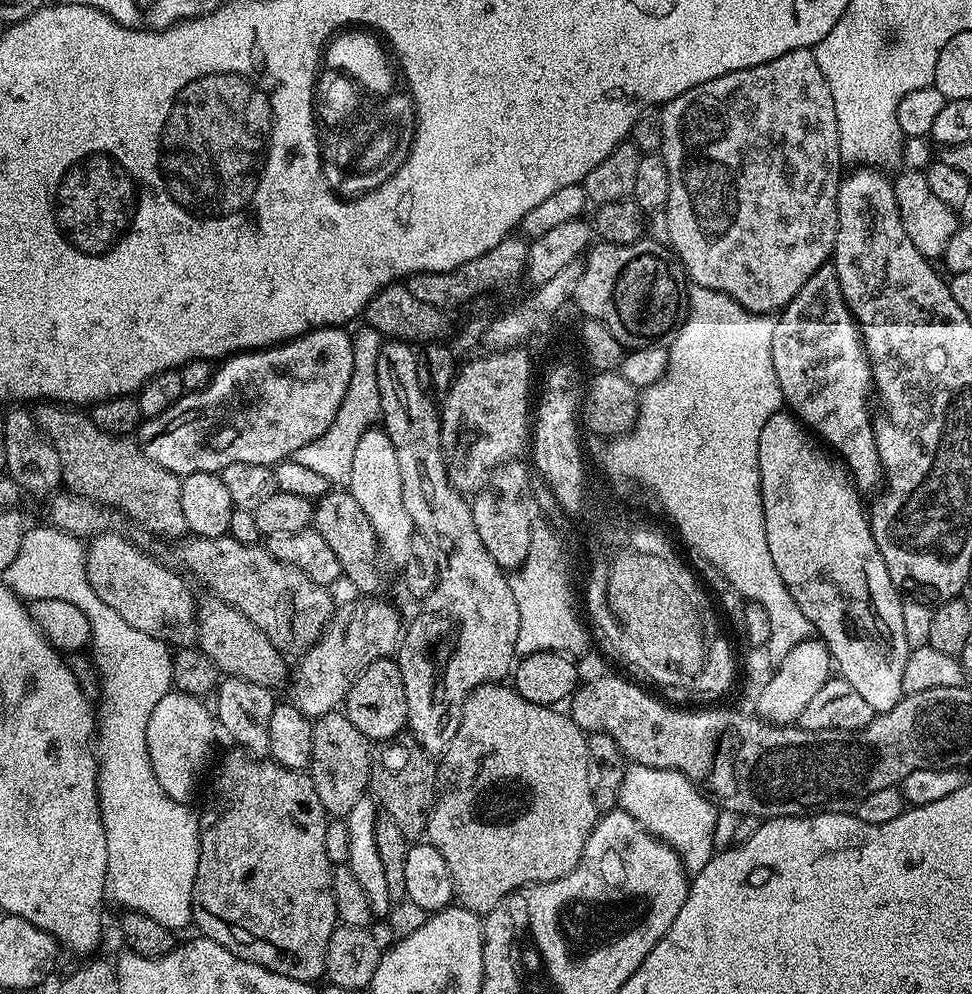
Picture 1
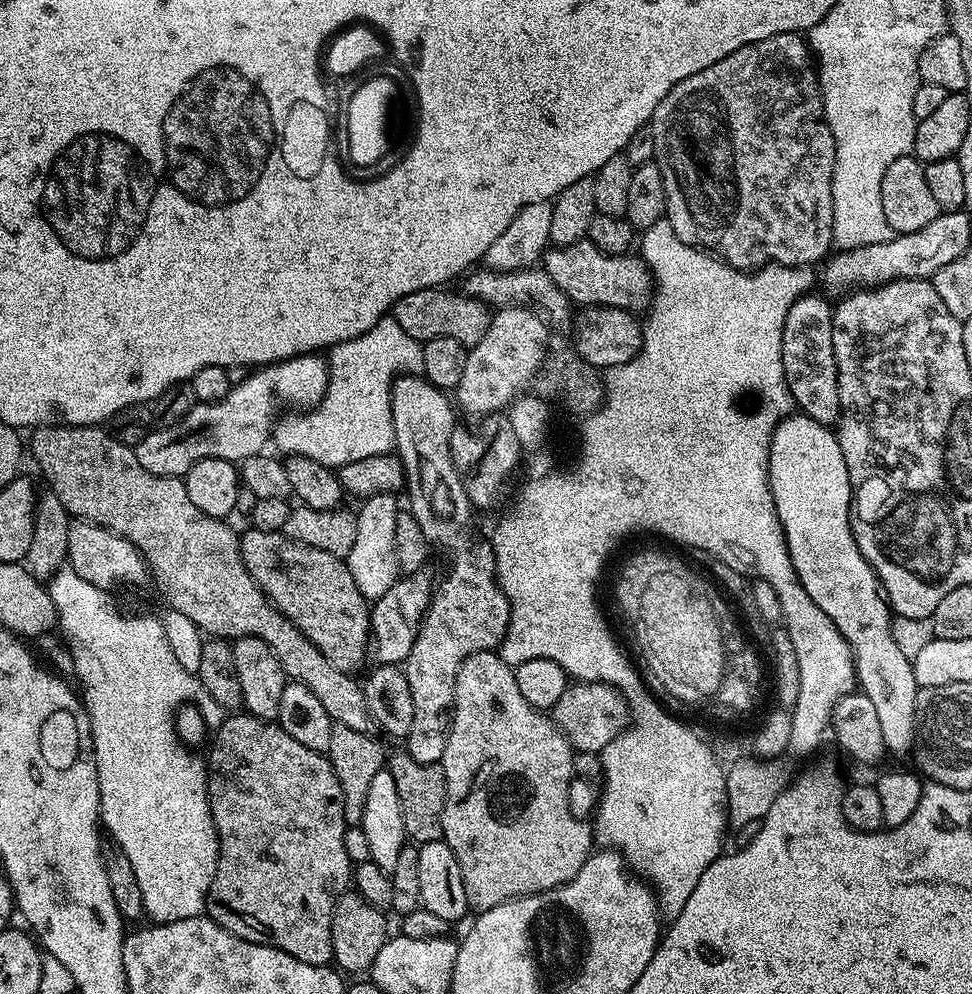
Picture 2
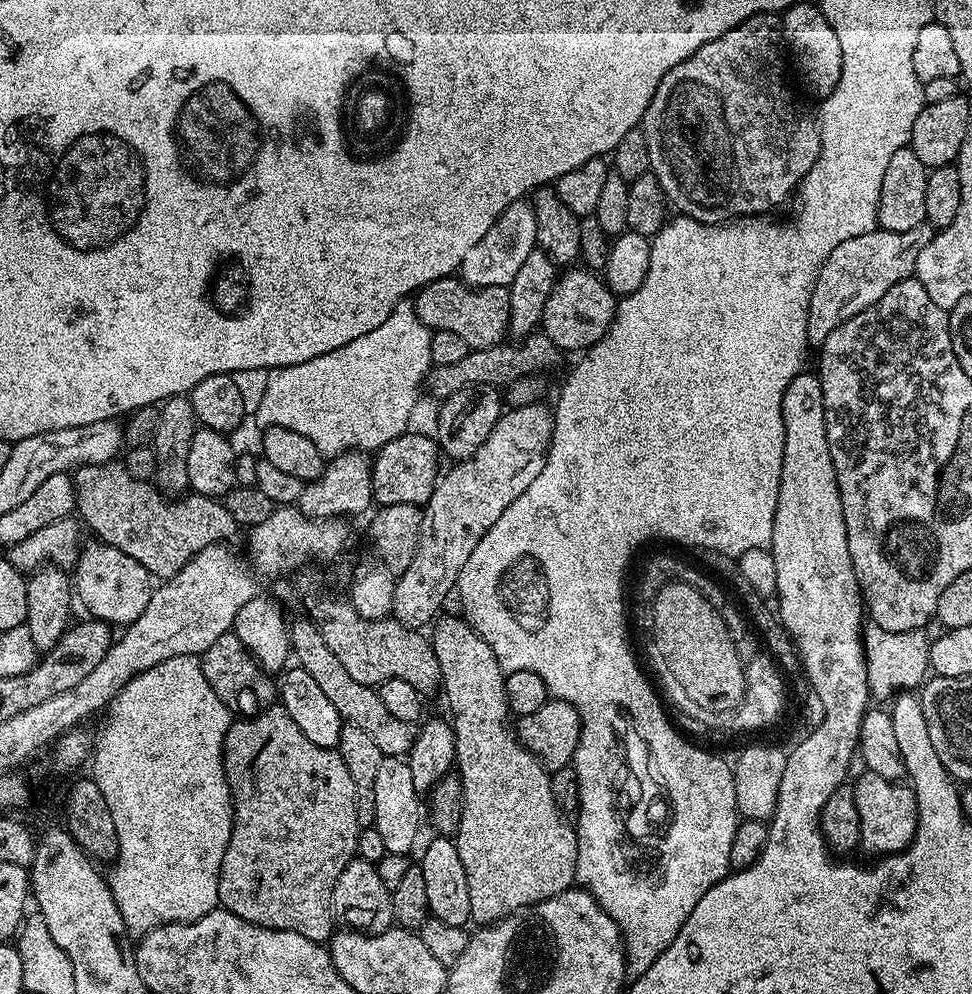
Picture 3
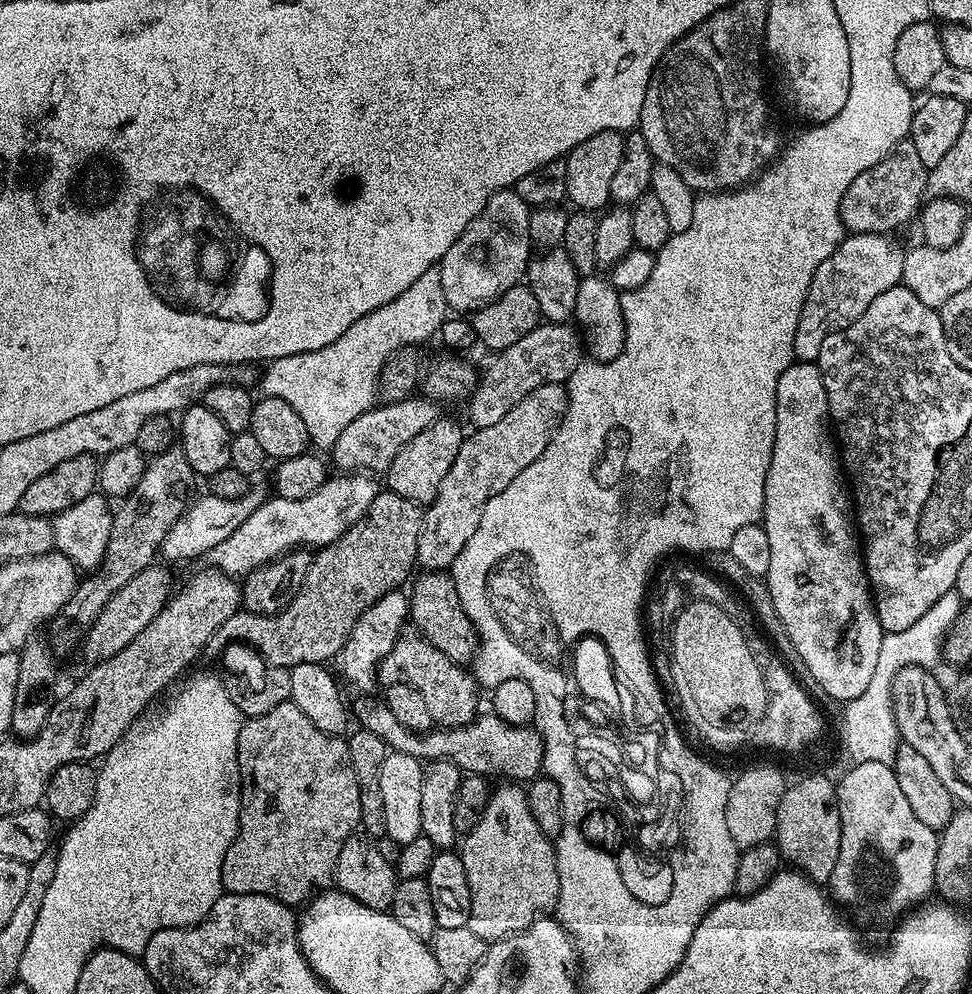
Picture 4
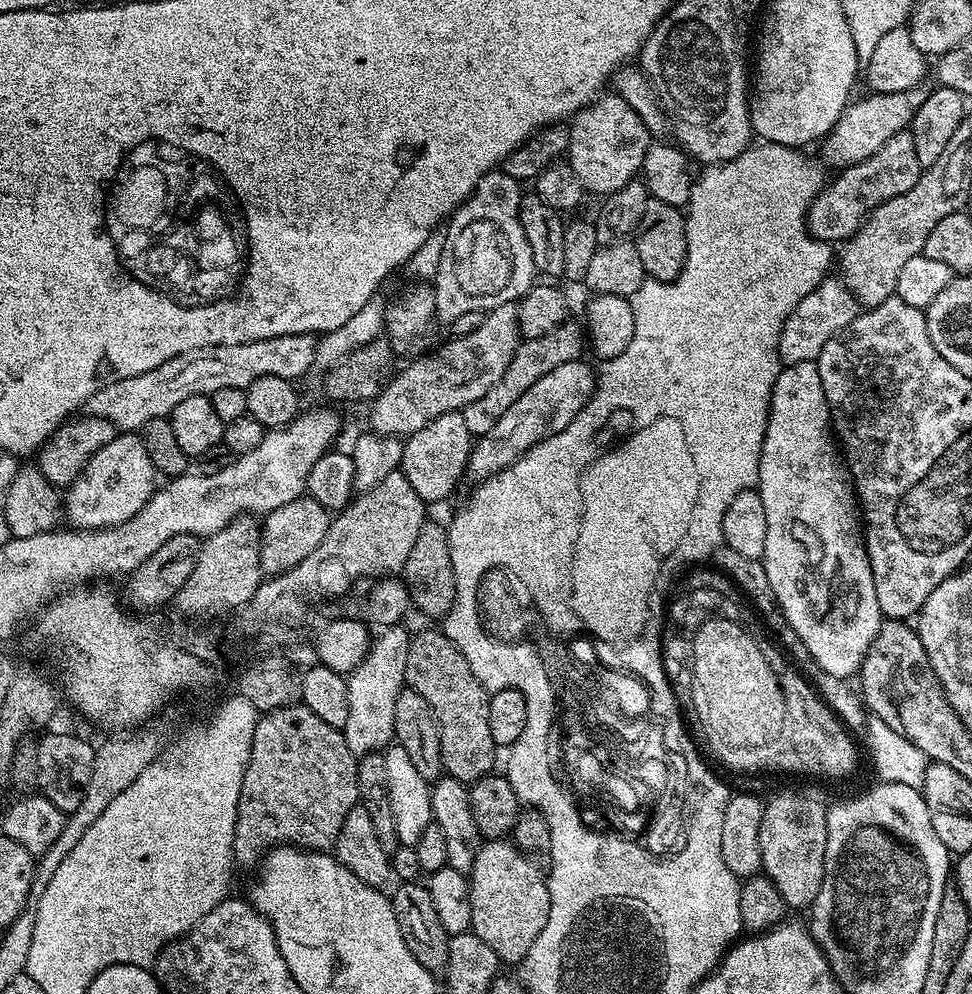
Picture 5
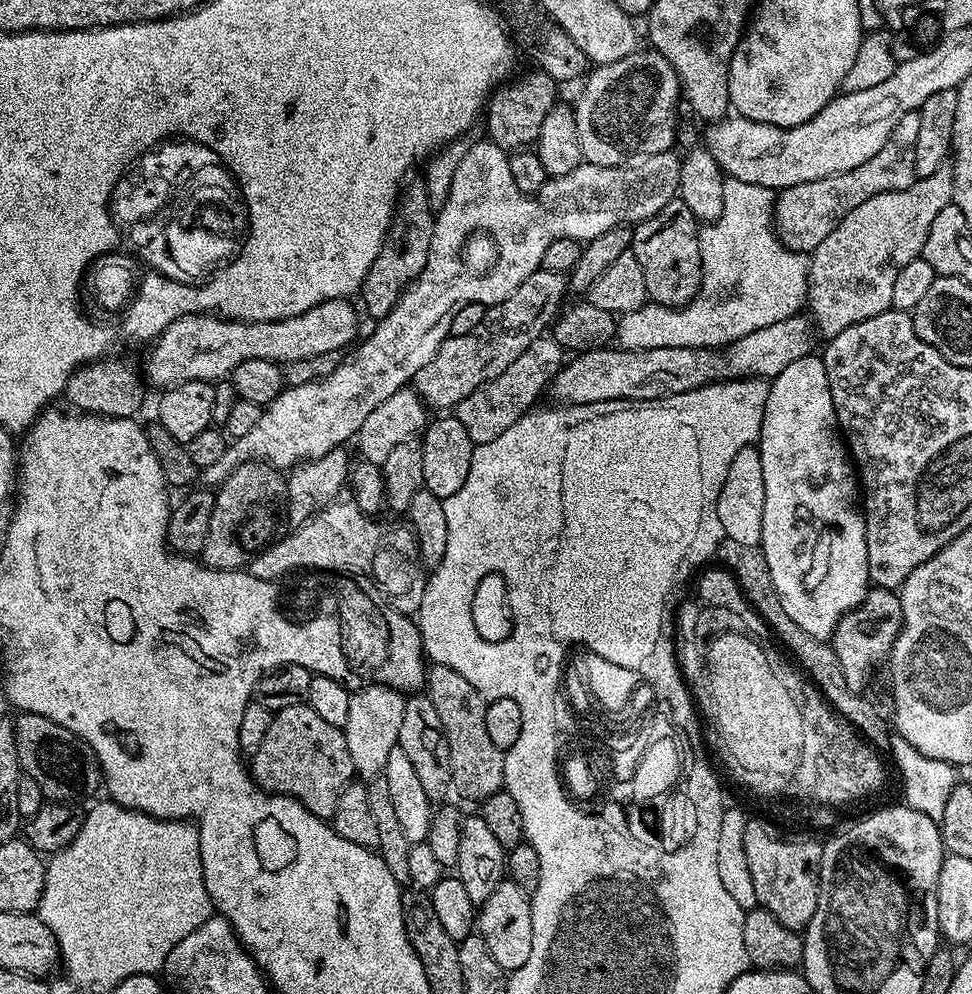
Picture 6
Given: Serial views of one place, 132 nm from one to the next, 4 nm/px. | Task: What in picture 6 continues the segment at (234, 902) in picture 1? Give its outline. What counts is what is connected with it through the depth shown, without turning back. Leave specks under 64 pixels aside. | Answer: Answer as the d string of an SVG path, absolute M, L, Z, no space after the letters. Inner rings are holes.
M307 702L277 708L272 713L270 730L262 737L262 746L251 753L252 779L269 794L292 796L310 814L331 818L343 788L353 783L356 771L350 762L343 728L330 726Z

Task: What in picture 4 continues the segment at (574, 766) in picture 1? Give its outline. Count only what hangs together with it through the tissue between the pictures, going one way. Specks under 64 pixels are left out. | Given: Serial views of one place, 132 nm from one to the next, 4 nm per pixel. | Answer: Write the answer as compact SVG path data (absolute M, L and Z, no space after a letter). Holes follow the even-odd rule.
M421 571L411 581L412 592L408 596L408 610L411 623L421 636L426 637L446 658L456 664L467 665L468 659L478 652L478 637L476 628L470 622L466 610L462 610L462 598L458 598L458 590L454 586L451 575L447 571ZM417 579L417 580L416 580ZM416 580L416 581L415 581ZM516 782L501 784L504 784L501 788L493 787L478 826L467 832L459 849L466 866L466 882L470 882L470 918L467 928L474 930L474 934L486 942L504 940L507 936L526 930L535 920L545 919L555 913L560 889L555 843L542 834L542 830L538 830L538 822L534 822L534 814L530 814L527 791Z

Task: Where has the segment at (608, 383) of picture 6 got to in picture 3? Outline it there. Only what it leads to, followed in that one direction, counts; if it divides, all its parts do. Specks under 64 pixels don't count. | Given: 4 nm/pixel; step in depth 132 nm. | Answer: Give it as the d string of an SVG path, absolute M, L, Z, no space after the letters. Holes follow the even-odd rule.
M925 222L914 226L914 230L877 230L870 234L858 234L858 238L850 238L842 242L842 246L834 246L834 251L830 258L826 258L814 282L814 294L810 294L806 322L809 345L824 344L826 338L830 338L830 334L842 326L842 322L874 306L874 302L878 302L878 298L882 298L890 286L909 279L916 270L918 250L923 250L933 235L932 225ZM544 402L527 404L521 408L509 407L501 415L500 420L490 432L490 438L468 460L461 460L451 465L452 469L445 471L436 481L434 494L430 494L428 503L423 505L422 530L418 538L418 550L414 562L406 566L404 572L399 573L394 590L394 602L392 603L392 616L408 628L417 630L431 625L437 619L440 607L444 599L456 587L458 574L462 574L462 566L470 554L474 554L474 546L482 542L482 534L502 518L502 510L542 474L542 466L548 458L548 447L552 445L552 417L553 409L547 408Z

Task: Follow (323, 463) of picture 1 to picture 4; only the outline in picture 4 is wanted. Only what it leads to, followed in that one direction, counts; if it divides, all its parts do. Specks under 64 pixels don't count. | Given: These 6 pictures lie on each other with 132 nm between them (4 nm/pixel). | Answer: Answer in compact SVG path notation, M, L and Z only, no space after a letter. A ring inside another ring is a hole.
M434 266L414 282L407 290L402 290L398 298L392 302L386 302L381 308L376 308L370 314L358 318L342 338L334 338L330 346L322 346L322 350L310 350L302 354L294 354L286 358L278 358L267 365L268 368L262 372L262 384L264 380L263 395L282 398L298 413L298 418L306 422L308 439L311 447L324 448L331 450L334 442L338 442L338 434L358 418L358 414L366 414L366 410L377 407L378 389L380 387L380 371L384 369L385 364L395 357L401 350L411 349L412 344L420 344L423 340L428 340L439 333L442 322L447 320L450 315L450 309L446 302L444 293L444 280L440 277L439 267Z

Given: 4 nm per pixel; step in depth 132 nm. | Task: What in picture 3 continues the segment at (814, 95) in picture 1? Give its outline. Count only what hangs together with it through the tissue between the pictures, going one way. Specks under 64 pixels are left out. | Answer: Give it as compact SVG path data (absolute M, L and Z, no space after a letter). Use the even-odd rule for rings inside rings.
M777 13L754 14L746 18L746 22L734 26L734 30L726 30L722 38L714 38L714 42L706 42L698 50L694 50L694 54L690 54L686 62L678 62L678 66L670 69L662 78L662 82L658 82L658 90L654 90L654 98L650 106L646 106L646 114L642 121L646 134L646 150L650 150L648 167L651 175L658 178L669 205L679 215L688 216L700 224L726 224L741 218L775 213L772 212L775 208L780 208L788 199L788 203L793 199L800 183L806 178L810 166L816 164L820 156L820 130L817 121L813 117L811 120L796 105L796 96L788 89L788 80L784 77L785 44L786 33L781 17Z

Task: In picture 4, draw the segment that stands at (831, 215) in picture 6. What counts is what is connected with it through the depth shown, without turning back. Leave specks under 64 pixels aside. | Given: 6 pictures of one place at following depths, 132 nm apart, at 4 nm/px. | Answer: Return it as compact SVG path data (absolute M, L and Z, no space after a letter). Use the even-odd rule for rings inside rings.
M905 138L875 164L870 170L858 174L850 182L850 190L840 203L840 217L845 229L852 234L885 234L895 233L895 228L913 223L926 200L928 191L928 173L930 169L922 166L918 150L914 150L911 139Z

